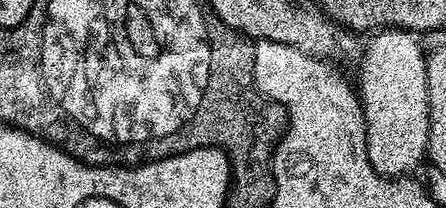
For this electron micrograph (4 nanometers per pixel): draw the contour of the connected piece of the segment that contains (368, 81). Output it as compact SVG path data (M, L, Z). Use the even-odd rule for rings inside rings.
M386 28L378 31L372 37L373 41L365 48L365 57L361 60L361 77L355 80L355 88L359 93L361 101L361 113L365 119L365 137L367 138L367 158L371 162L373 169L386 178L409 178L414 175L413 171L420 166L421 163L426 163L427 153L429 151L429 91L427 90L427 59L426 49L421 49L421 44L416 35L412 32L405 32L402 28Z

